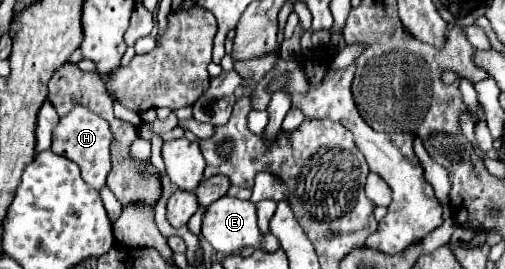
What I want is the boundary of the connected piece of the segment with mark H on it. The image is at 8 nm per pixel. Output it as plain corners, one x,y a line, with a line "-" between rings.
77,105
69,115
61,117
59,125
53,129
51,151
75,161
81,169
81,177
85,179
85,183
95,189
101,189
105,185
107,173
111,171
109,145
111,145
111,131
107,127
107,121
95,113
89,113
89,109

